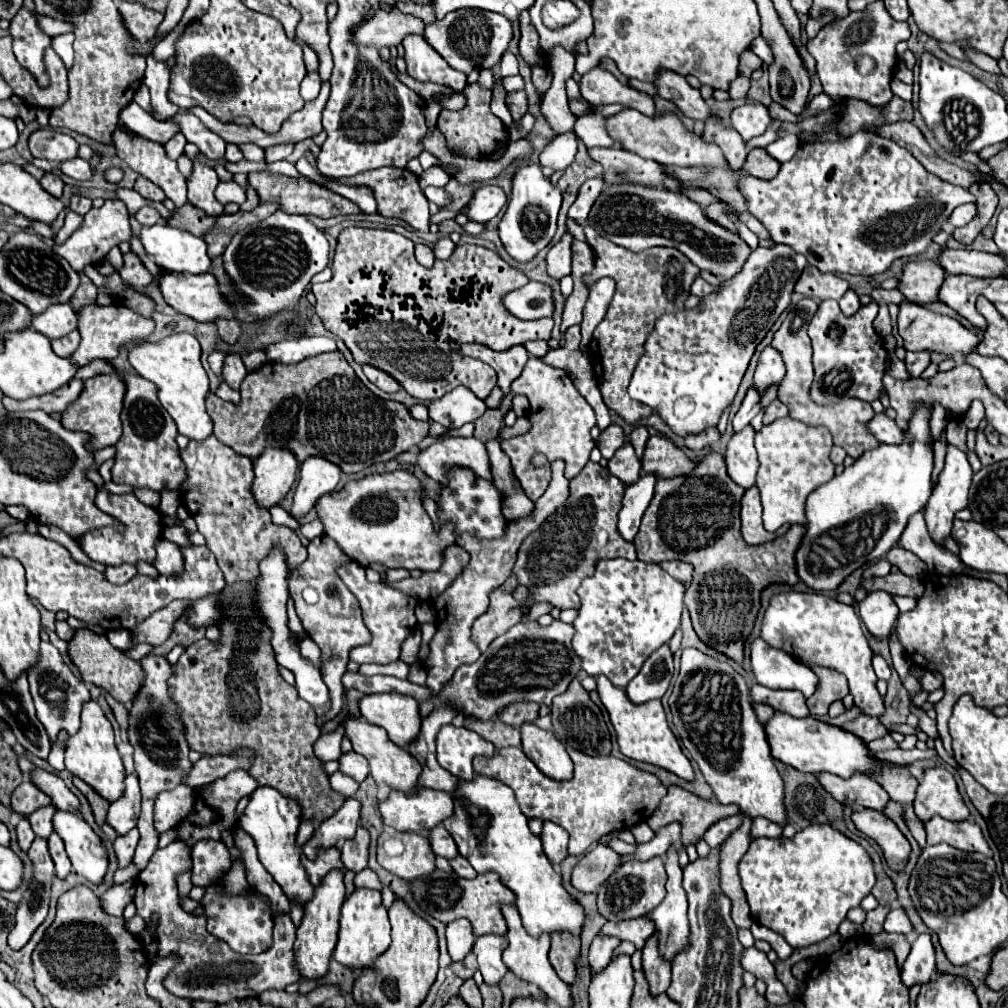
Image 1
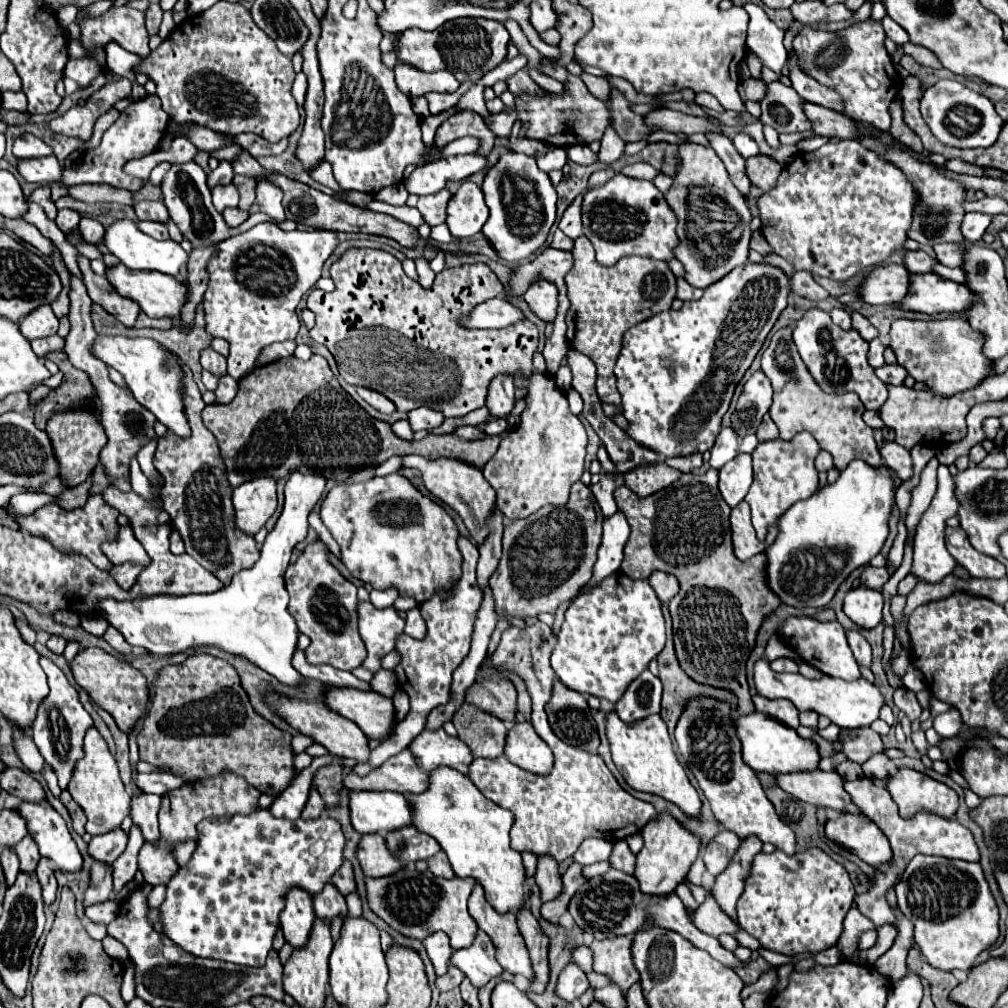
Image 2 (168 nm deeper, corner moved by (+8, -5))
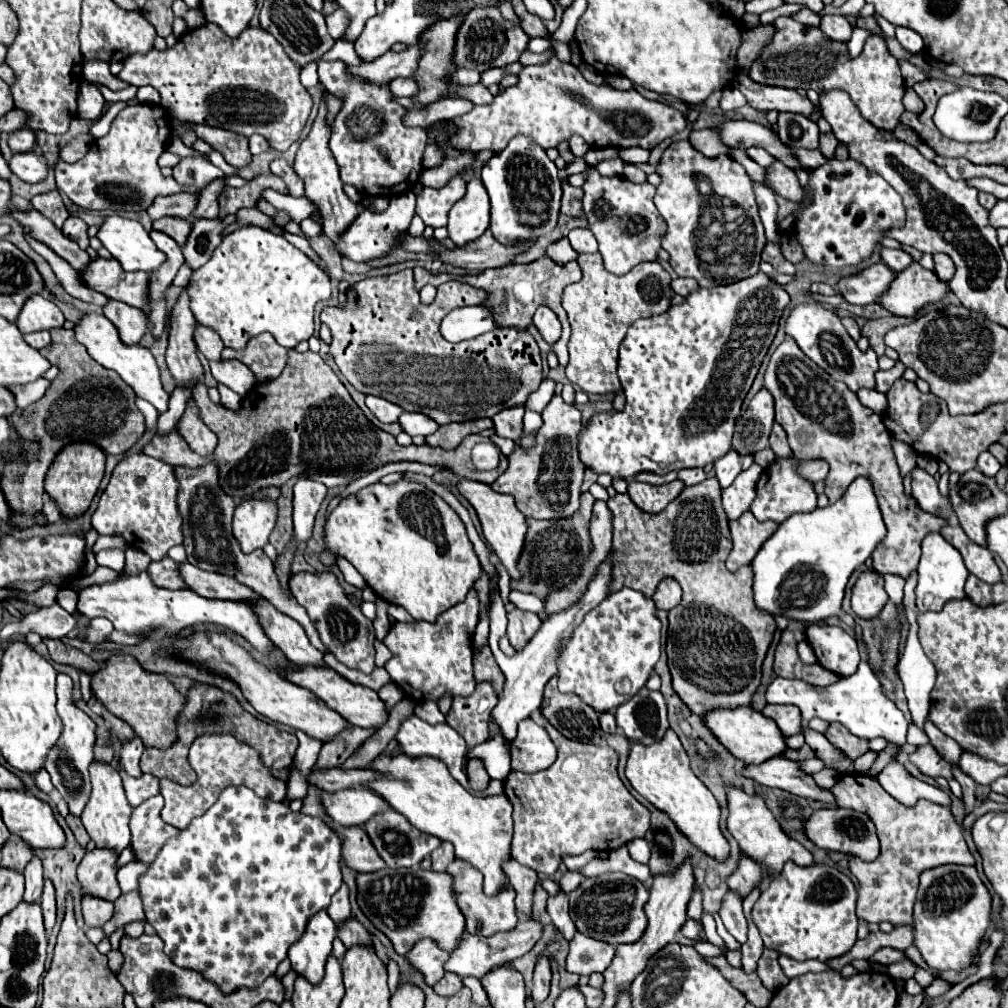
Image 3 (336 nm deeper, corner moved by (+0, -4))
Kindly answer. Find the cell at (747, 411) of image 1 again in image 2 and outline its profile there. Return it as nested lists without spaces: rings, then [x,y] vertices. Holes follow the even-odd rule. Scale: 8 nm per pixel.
[[[724,427],[720,431],[720,435],[716,437],[714,447],[710,449],[710,467],[720,469],[722,465],[726,465],[730,459],[734,459],[738,453],[738,437],[734,433],[734,429]]]

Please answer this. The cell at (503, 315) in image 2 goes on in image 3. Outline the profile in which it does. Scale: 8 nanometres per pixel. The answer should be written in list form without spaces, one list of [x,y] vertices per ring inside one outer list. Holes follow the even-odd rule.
[[[470,306],[470,308],[458,308],[444,316],[440,322],[440,334],[442,338],[450,342],[462,342],[476,338],[480,334],[486,334],[496,328],[496,322],[484,306]]]

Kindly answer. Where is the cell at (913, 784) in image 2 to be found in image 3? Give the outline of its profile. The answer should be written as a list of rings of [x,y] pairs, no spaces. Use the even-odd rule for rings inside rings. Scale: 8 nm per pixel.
[[[890,762],[878,776],[876,780],[880,782],[880,786],[894,796],[898,802],[902,802],[904,806],[914,806],[920,798],[936,802],[940,806],[950,806],[950,796],[946,792],[942,792],[936,786],[930,786],[914,776],[910,776],[906,772],[906,768],[900,762]]]

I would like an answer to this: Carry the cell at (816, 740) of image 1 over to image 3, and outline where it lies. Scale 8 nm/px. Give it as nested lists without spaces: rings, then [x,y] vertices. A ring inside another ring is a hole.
[[[742,706],[742,708],[712,708],[710,712],[706,712],[702,716],[702,722],[706,724],[706,728],[718,738],[718,742],[738,760],[746,762],[746,764],[762,764],[768,758],[780,756],[782,750],[786,748],[784,736],[778,730],[778,726],[774,724],[774,720],[762,716],[760,712],[752,710],[750,706]]]

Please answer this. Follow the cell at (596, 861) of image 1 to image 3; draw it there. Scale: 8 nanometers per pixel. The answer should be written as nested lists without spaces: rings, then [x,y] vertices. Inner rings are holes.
[[[520,920],[516,924],[516,928],[512,928],[510,932],[500,932],[500,934],[494,934],[490,938],[484,938],[478,934],[476,936],[466,934],[466,936],[462,936],[462,940],[458,940],[458,948],[454,948],[454,952],[450,954],[448,962],[444,964],[444,970],[454,972],[462,978],[466,978],[466,976],[480,978],[486,972],[490,972],[494,966],[510,964],[514,958],[530,952],[532,946],[538,942],[540,934],[542,934],[542,926],[540,926],[540,922],[534,922],[534,920]]]

